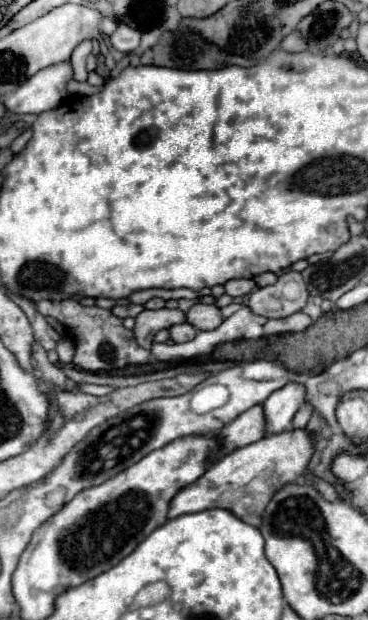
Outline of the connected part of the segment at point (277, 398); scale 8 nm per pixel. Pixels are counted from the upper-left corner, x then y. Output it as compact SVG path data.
M289 381L285 387L271 393L271 397L263 403L267 433L281 433L291 427L291 419L297 409L305 403L305 387L301 383Z

